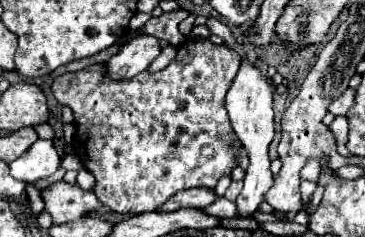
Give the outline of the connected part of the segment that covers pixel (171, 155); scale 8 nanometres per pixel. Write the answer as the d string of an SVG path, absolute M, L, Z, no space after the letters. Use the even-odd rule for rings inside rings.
M189 39L177 47L175 59L159 73L143 71L127 81L111 81L105 65L97 63L77 73L65 73L51 85L59 105L71 107L75 115L73 151L95 175L95 195L115 213L155 211L175 191L207 187L215 189L221 177L231 175L239 165L241 143L231 129L225 111L225 93L239 69L239 57L227 45L215 45L209 39Z

